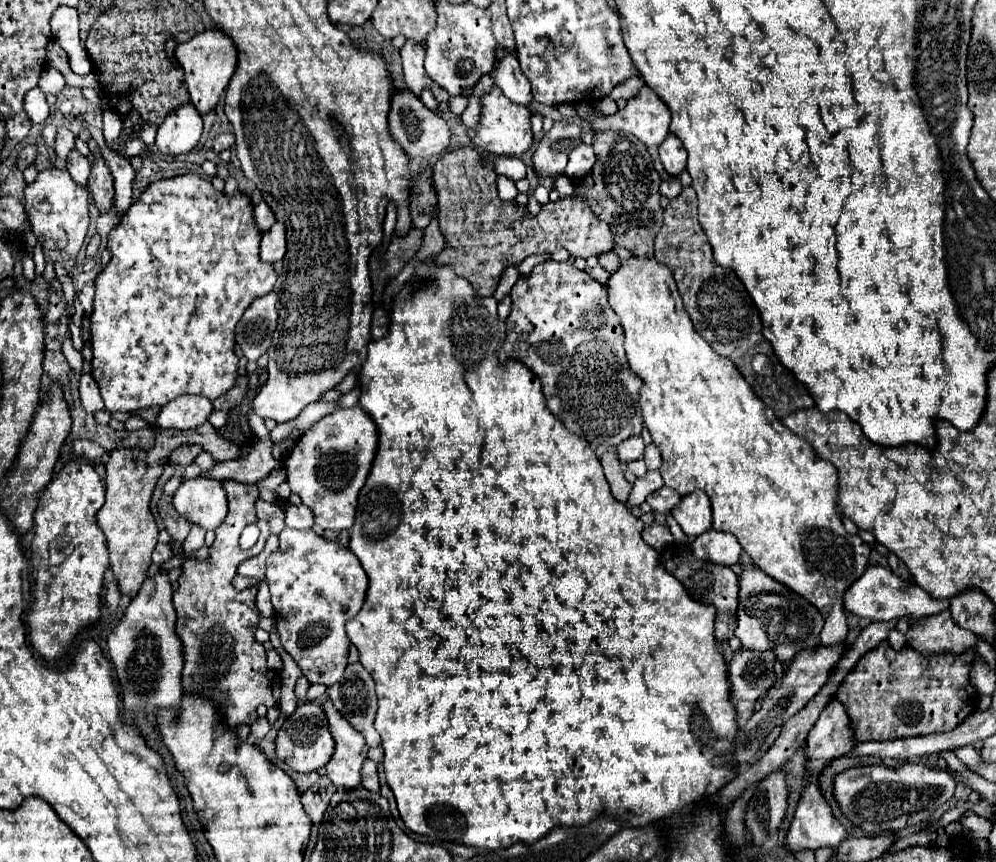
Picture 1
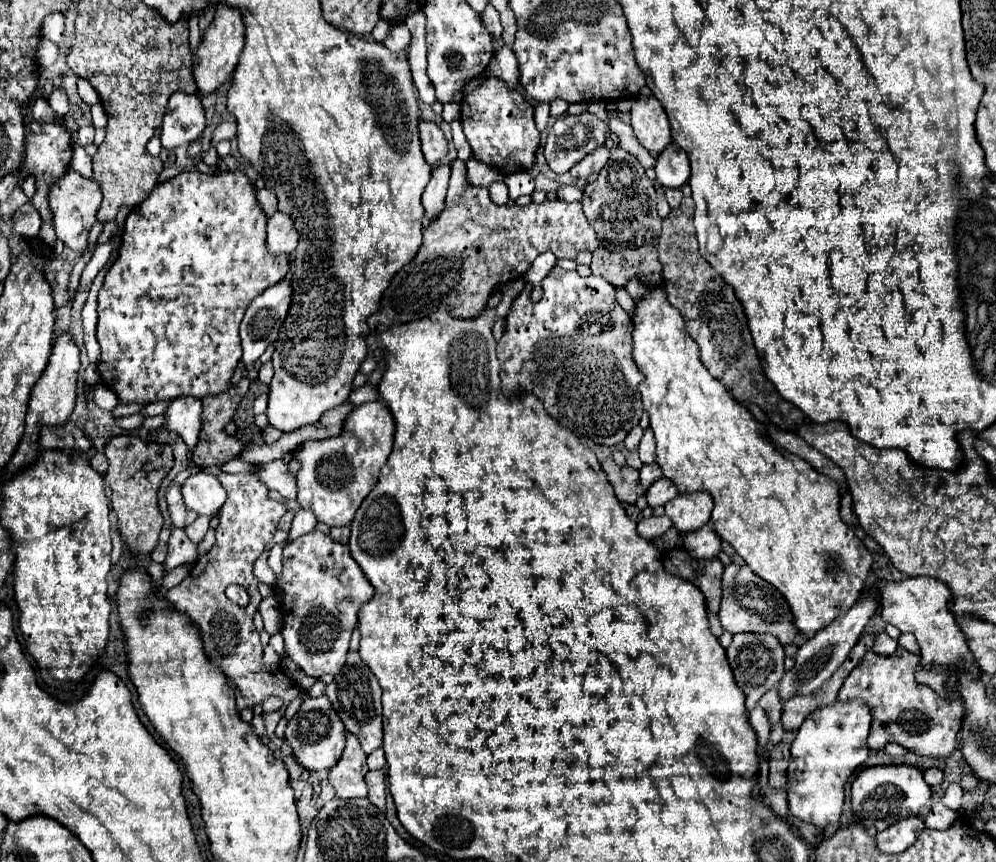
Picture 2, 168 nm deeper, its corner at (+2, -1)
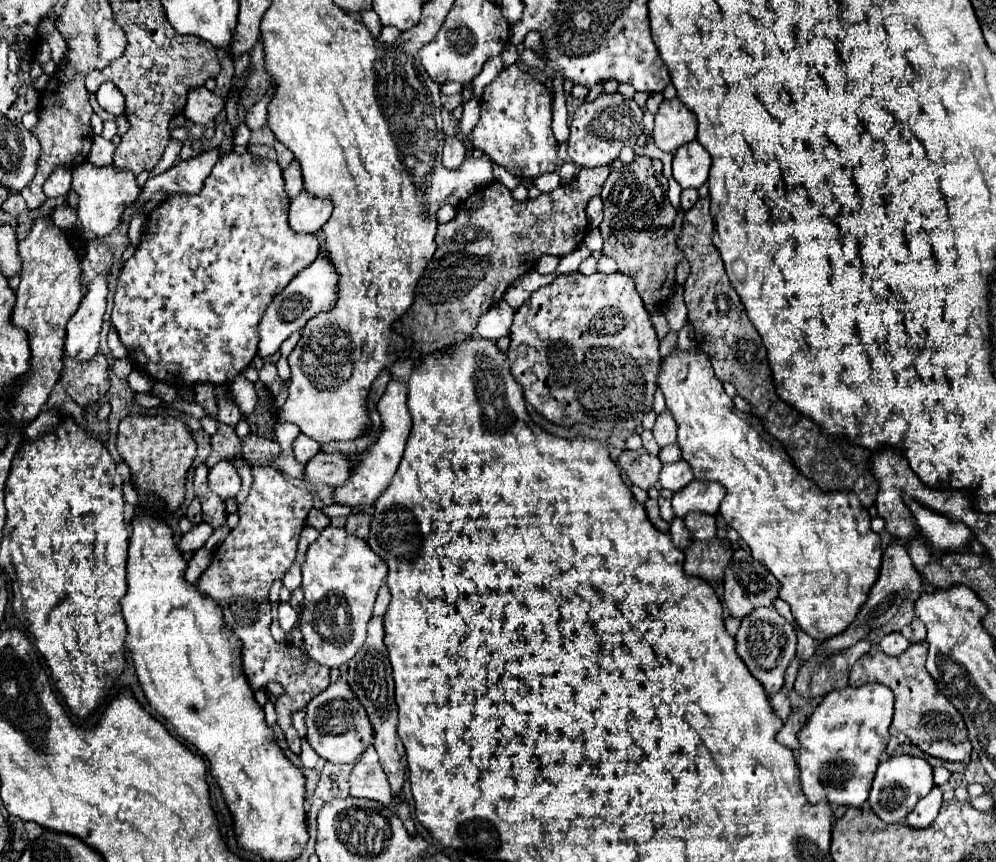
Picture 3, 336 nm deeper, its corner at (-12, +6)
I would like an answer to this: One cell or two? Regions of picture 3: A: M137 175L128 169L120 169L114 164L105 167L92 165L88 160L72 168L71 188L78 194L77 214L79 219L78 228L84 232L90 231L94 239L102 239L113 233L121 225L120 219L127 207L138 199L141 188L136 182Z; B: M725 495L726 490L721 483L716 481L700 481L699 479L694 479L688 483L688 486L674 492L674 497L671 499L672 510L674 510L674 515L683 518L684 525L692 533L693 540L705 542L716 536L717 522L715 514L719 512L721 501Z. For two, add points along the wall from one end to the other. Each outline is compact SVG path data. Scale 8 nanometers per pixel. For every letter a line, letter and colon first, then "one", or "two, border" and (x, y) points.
A: one
B: two, border (714, 516), (701, 510), (691, 510), (683, 518)

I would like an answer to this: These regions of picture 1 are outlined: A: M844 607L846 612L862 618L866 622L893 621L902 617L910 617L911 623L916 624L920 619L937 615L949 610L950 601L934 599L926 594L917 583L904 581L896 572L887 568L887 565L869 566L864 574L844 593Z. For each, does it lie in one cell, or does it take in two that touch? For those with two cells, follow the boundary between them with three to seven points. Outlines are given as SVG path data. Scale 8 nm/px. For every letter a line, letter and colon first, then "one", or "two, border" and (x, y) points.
A: one

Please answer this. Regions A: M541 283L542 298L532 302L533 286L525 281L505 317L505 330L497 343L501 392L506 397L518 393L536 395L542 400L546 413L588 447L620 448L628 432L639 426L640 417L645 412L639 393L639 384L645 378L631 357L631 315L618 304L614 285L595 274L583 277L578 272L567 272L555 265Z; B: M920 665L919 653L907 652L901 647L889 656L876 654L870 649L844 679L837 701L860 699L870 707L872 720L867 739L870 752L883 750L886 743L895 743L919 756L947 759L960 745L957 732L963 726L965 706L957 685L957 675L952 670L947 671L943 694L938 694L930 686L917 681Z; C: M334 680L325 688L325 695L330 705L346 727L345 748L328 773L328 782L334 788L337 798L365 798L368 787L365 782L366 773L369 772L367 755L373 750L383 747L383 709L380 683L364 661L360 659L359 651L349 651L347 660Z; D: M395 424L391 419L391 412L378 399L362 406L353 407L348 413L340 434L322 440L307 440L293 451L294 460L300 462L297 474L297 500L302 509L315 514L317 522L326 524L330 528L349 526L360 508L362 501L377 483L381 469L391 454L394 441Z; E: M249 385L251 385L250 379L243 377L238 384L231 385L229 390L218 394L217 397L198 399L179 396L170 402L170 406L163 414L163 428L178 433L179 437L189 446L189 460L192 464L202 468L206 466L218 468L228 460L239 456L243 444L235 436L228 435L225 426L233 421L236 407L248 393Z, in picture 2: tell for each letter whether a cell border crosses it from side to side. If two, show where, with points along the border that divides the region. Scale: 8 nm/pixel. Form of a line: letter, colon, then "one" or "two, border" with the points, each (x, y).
A: one
B: one
C: two, border (347, 732), (349, 731), (358, 740), (361, 748), (367, 754)
D: one
E: two, border (202, 399), (201, 425), (197, 440), (190, 452)

